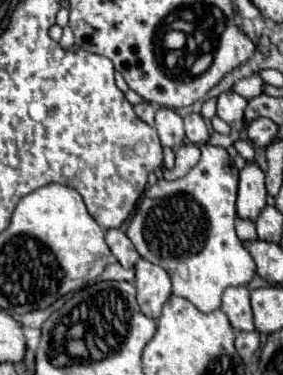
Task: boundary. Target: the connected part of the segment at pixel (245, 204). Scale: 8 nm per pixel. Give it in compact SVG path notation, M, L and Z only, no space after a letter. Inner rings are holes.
M253 161L239 171L239 195L237 195L237 215L245 219L257 219L259 211L265 207L265 173Z

